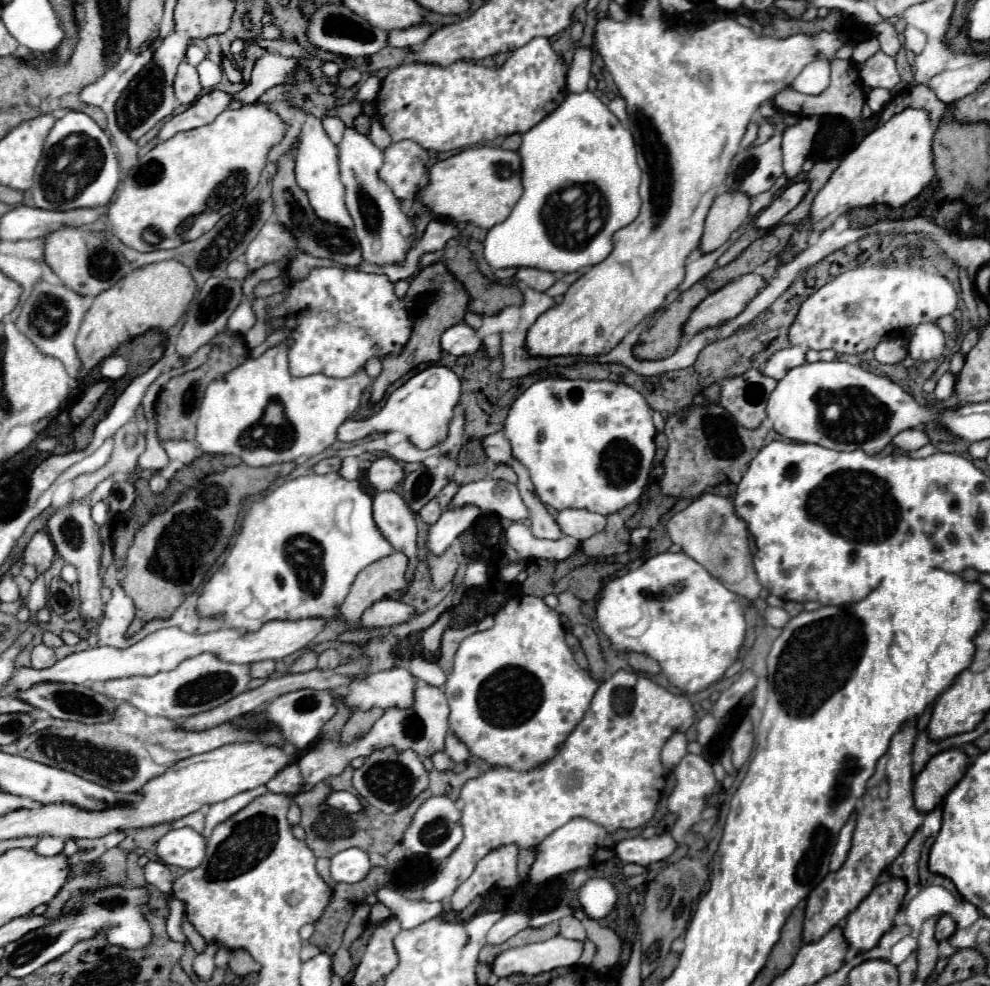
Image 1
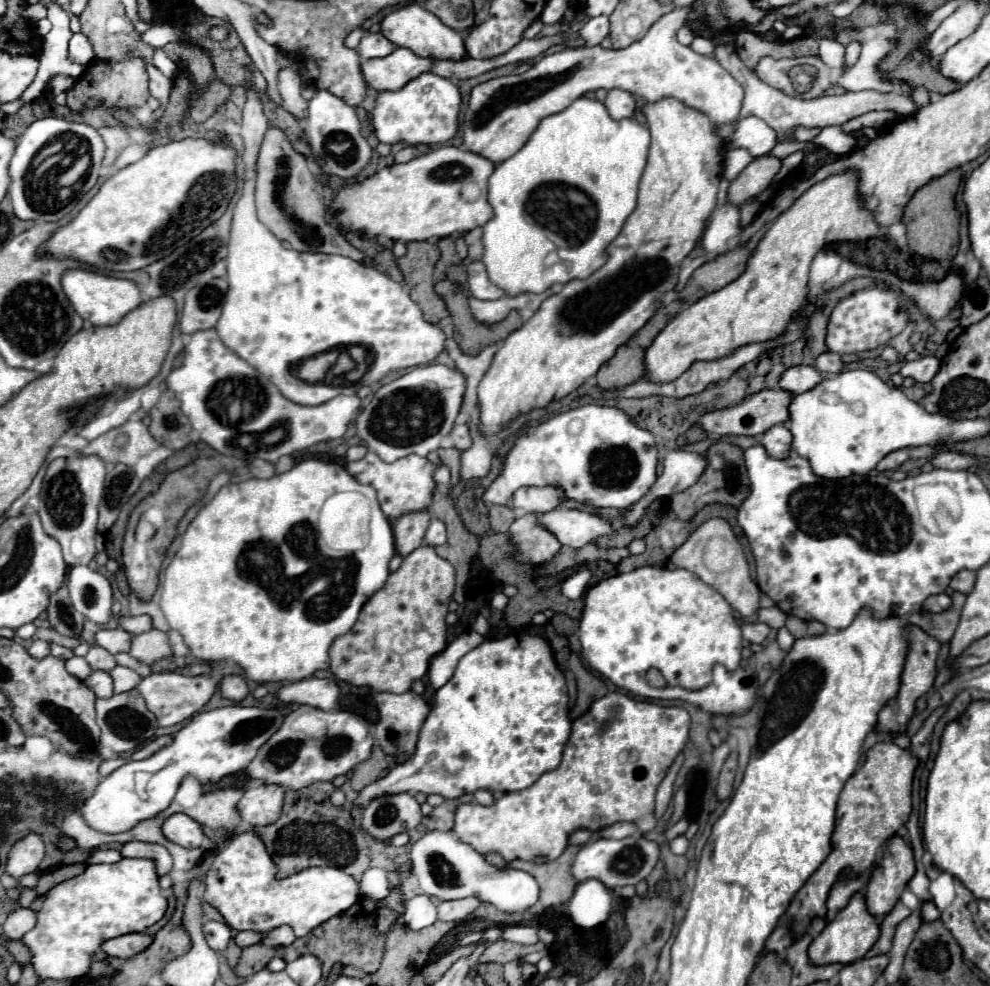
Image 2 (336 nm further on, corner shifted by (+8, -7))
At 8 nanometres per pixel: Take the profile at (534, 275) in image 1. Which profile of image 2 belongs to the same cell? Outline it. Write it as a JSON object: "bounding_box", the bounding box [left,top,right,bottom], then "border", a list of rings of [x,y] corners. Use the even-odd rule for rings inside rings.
{"bounding_box":[467,261,505,299],"border":[[[481,261],[471,263],[467,267],[467,285],[473,297],[477,299],[499,299],[505,295],[505,291],[501,291],[501,287],[493,285],[487,277],[485,265]]]}

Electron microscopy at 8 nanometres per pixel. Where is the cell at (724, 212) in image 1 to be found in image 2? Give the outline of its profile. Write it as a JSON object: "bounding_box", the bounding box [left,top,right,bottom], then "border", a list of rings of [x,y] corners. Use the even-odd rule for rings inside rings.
{"bounding_box":[727,155,781,207],"border":[[[771,155],[753,159],[745,167],[745,171],[741,171],[741,175],[737,175],[737,179],[729,185],[729,191],[727,191],[729,203],[739,207],[745,201],[755,199],[761,191],[765,191],[769,187],[769,183],[777,175],[779,167],[781,167],[781,161]]]}

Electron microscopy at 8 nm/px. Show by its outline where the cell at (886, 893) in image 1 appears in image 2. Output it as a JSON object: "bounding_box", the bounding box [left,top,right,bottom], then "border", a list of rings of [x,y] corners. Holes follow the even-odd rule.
{"bounding_box":[865,837,915,917],"border":[[[891,837],[885,855],[871,873],[865,887],[865,903],[873,917],[885,917],[899,901],[905,885],[915,873],[913,849],[901,837]]]}

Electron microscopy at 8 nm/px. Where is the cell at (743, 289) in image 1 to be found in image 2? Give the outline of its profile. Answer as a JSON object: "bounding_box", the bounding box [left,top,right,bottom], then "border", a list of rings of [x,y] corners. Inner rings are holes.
{"bounding_box":[645,171,879,383],"border":[[[843,171],[841,175],[829,175],[829,179],[815,183],[763,233],[763,237],[755,245],[753,257],[747,261],[745,273],[739,279],[683,309],[655,337],[653,345],[645,351],[649,379],[653,379],[655,383],[667,383],[677,379],[677,375],[685,373],[695,361],[711,361],[725,357],[735,347],[745,345],[749,341],[775,339],[779,333],[783,333],[783,329],[791,321],[791,315],[805,305],[809,265],[815,253],[829,243],[863,241],[869,237],[877,237],[879,229],[879,223],[873,223],[873,215],[865,211],[865,203],[857,199],[857,171]]]}

